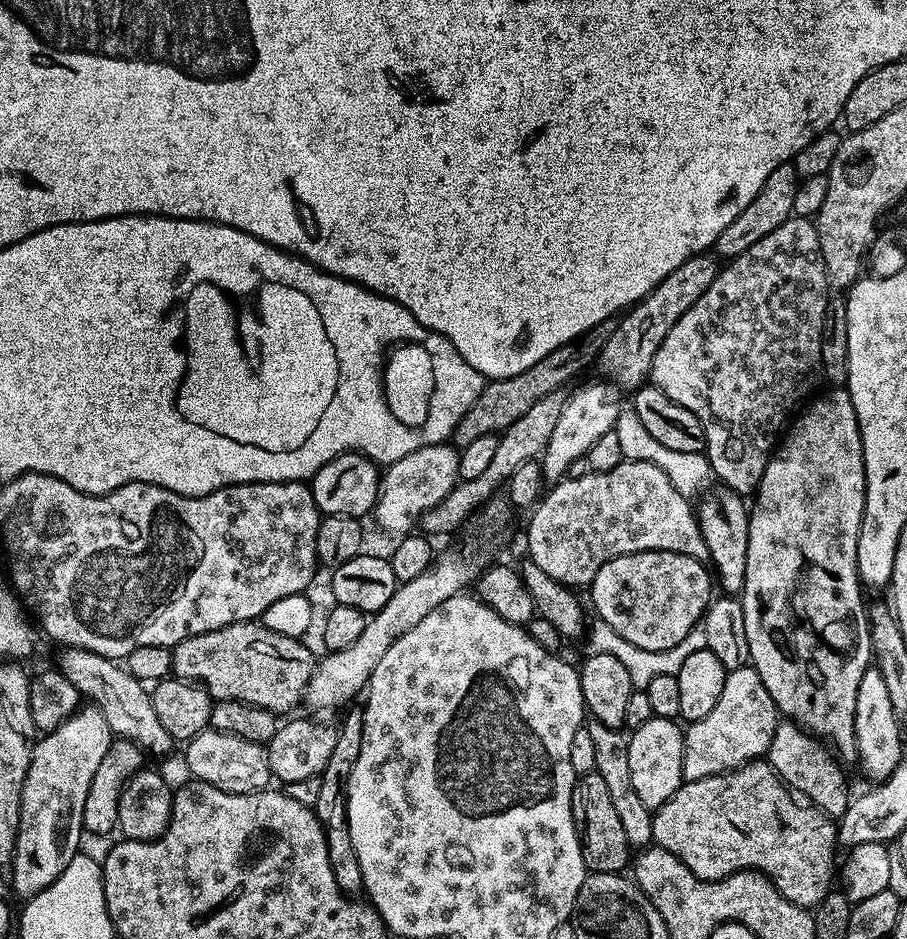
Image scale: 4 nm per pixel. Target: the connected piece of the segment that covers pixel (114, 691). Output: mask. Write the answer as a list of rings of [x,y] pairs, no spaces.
[[[65,647],[63,651],[58,671],[79,690],[85,701],[100,709],[102,718],[106,718],[106,726],[110,726],[113,737],[129,740],[145,753],[153,752],[156,756],[164,756],[174,747],[172,736],[166,734],[162,722],[158,722],[152,694],[145,681],[134,678],[134,674],[130,674],[123,663],[108,660],[105,656],[99,656],[90,650]]]

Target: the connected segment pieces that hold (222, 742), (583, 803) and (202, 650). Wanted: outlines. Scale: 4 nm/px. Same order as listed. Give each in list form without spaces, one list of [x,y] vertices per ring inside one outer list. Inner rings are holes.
[[[209,726],[193,740],[187,741],[185,748],[188,749],[184,752],[184,760],[192,771],[191,775],[210,786],[218,786],[218,790],[234,794],[262,792],[271,785],[268,783],[273,783],[274,777],[267,762],[265,745],[219,732],[217,728]]]
[[[585,772],[577,779],[572,791],[572,817],[580,839],[584,867],[589,873],[623,873],[629,867],[630,845],[626,833],[622,830],[622,821],[618,819],[618,813],[610,803],[610,793],[606,791],[606,781],[603,780],[602,774]]]
[[[247,620],[237,624],[227,624],[218,630],[210,630],[206,634],[194,634],[178,642],[172,649],[171,675],[175,679],[186,680],[205,688],[213,701],[237,700],[283,714],[291,708],[301,707],[312,673],[316,670],[317,657],[312,657],[311,650],[303,644],[304,642],[303,639],[294,636],[278,634],[262,622]]]

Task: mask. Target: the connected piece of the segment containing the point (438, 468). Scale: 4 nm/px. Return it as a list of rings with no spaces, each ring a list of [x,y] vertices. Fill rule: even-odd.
[[[445,442],[414,450],[385,469],[381,477],[379,498],[372,511],[373,517],[376,516],[377,522],[390,532],[409,533],[426,510],[432,509],[451,492],[459,475],[460,454],[455,445]]]

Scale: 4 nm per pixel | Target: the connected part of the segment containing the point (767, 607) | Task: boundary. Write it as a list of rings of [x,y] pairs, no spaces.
[[[836,386],[825,396],[815,397],[816,405],[797,422],[787,429],[786,435],[779,441],[773,451],[772,459],[768,461],[766,470],[760,479],[760,486],[754,493],[754,501],[748,517],[748,549],[746,550],[746,578],[742,603],[744,608],[746,642],[749,644],[749,661],[756,669],[758,678],[762,678],[762,686],[770,690],[770,698],[774,698],[776,711],[781,717],[787,718],[793,724],[799,724],[805,732],[811,732],[813,737],[827,742],[834,749],[835,755],[845,765],[857,763],[856,742],[854,730],[855,698],[858,686],[861,685],[865,669],[873,663],[872,629],[868,623],[866,603],[860,597],[862,585],[860,575],[856,572],[858,566],[858,534],[862,526],[864,513],[864,455],[862,454],[862,438],[858,418],[854,414],[852,399],[847,387]]]

